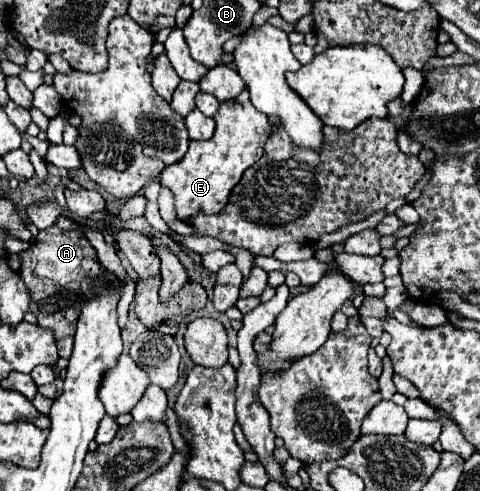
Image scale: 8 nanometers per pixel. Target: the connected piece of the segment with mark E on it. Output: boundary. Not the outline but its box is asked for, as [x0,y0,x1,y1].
[160,91,270,223]

